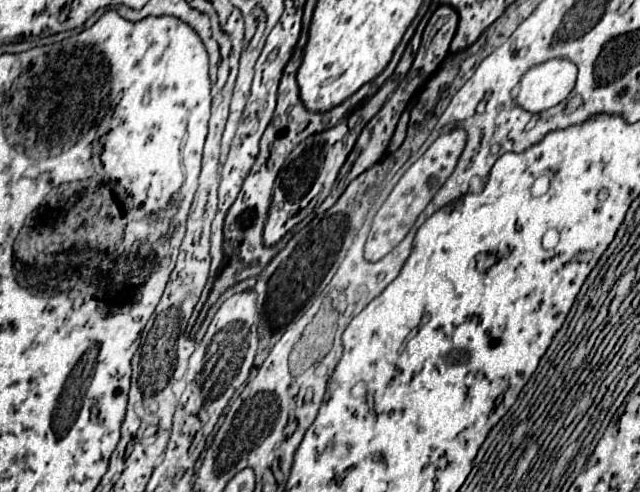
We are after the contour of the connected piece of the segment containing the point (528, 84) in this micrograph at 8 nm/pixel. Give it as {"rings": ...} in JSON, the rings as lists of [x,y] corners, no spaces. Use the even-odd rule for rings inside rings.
{"rings":[[[548,60],[530,68],[516,94],[516,102],[528,112],[544,112],[568,98],[576,82],[576,66],[570,60]]]}

